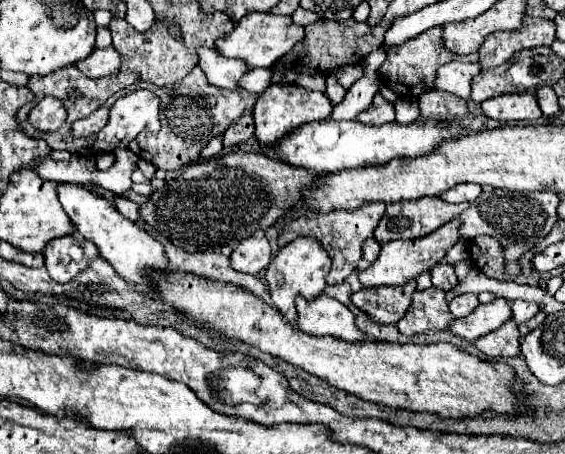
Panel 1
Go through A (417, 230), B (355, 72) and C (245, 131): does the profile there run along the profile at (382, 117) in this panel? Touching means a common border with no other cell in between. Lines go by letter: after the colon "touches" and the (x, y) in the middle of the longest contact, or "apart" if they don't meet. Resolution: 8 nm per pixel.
A: apart
B: apart
C: apart

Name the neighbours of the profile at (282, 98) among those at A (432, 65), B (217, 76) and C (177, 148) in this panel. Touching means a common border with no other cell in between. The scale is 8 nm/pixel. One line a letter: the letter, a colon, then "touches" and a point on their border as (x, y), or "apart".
A: apart
B: apart
C: touches (255, 102)

